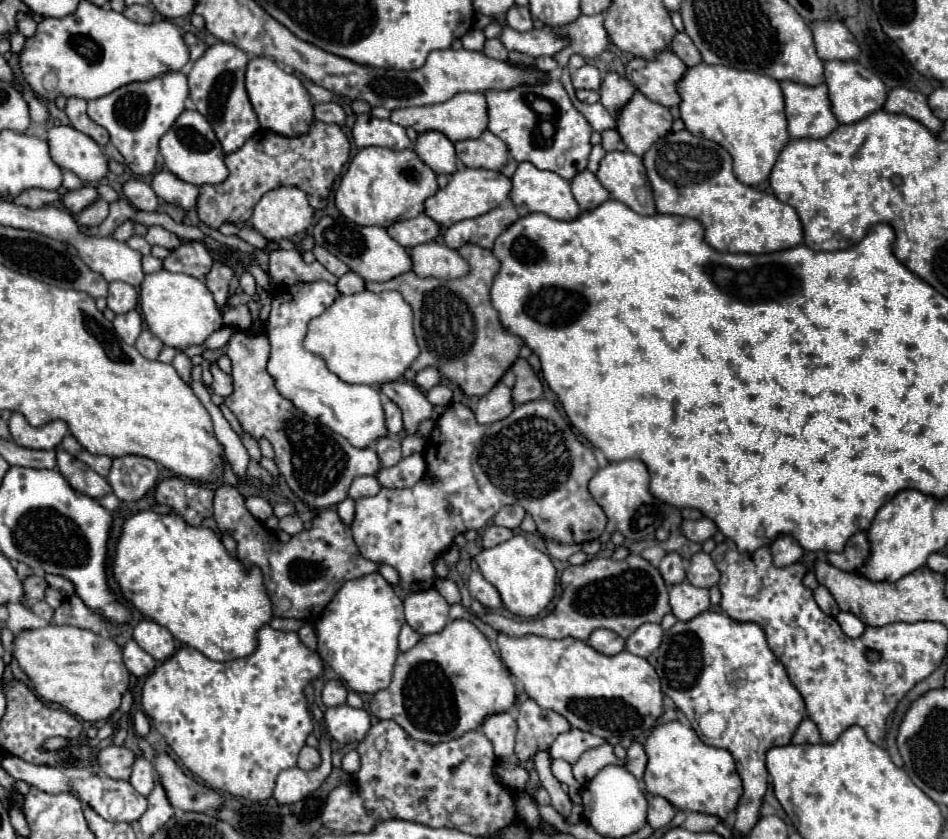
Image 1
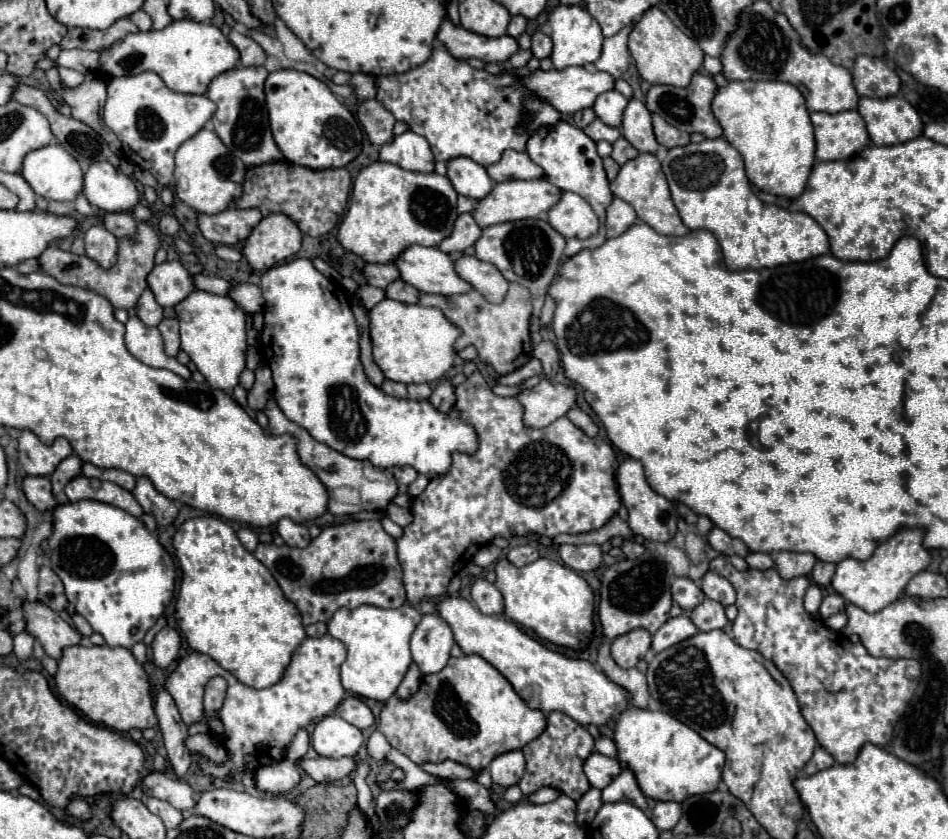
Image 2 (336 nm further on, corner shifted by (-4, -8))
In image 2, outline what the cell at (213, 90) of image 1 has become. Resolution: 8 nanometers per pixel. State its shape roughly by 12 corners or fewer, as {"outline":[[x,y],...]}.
{"outline":[[265,67],[215,77],[215,133],[247,167],[283,161]]}

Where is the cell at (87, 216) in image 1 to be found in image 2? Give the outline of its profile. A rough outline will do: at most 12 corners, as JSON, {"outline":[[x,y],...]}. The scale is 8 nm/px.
{"outline":[[103,225],[85,233],[85,251],[103,269],[117,261],[117,237]]}

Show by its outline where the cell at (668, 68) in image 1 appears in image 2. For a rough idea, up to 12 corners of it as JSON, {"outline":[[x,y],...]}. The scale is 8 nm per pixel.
{"outline":[[713,77],[683,89],[653,85],[647,109],[685,133],[723,137]]}

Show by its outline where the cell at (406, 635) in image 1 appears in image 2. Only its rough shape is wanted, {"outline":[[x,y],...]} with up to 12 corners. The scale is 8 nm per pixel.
{"outline":[[417,665],[409,667],[395,695],[405,701],[417,693],[421,673]]}

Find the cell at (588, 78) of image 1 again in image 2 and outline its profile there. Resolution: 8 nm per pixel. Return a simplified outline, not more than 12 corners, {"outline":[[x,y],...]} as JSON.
{"outline":[[619,91],[597,97],[593,111],[605,125],[619,127],[629,101]]}

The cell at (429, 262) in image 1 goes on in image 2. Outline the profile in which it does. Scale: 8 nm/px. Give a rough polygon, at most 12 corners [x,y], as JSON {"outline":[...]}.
{"outline":[[463,255],[459,277],[489,303],[501,303],[509,281],[495,265]]}

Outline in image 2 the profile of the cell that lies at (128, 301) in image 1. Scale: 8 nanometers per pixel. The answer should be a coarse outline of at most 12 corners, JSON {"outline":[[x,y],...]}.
{"outline":[[153,291],[137,301],[137,315],[145,325],[159,325],[163,307]]}

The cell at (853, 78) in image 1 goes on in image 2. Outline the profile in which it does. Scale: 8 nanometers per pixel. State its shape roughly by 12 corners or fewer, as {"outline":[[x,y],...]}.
{"outline":[[899,95],[859,99],[873,145],[921,135],[919,113]]}

